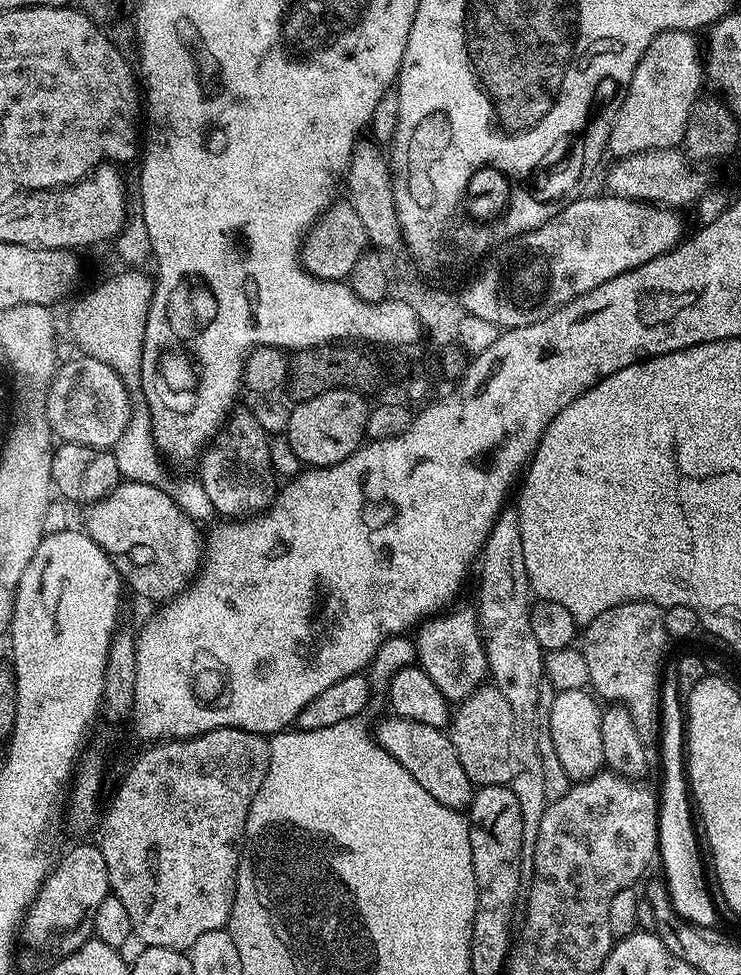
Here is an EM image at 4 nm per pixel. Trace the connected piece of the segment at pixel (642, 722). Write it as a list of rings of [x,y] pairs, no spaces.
[[[631,600],[622,606],[614,606],[614,610],[598,614],[598,618],[594,618],[594,622],[590,622],[582,632],[582,651],[590,670],[588,682],[591,691],[601,701],[617,702],[630,710],[630,718],[634,718],[634,726],[638,726],[638,738],[642,738],[645,746],[655,745],[660,739],[662,665],[667,644],[670,644],[670,637],[664,625],[663,611],[648,600]]]

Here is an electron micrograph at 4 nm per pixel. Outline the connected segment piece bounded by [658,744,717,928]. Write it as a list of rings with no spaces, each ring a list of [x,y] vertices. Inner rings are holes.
[[[686,744],[658,746],[658,756],[662,762],[662,790],[658,792],[659,842],[658,858],[664,868],[664,882],[668,885],[675,912],[689,924],[700,928],[711,928],[716,921],[714,902],[704,890],[704,870],[700,860],[700,840],[694,823],[690,788],[686,775]]]

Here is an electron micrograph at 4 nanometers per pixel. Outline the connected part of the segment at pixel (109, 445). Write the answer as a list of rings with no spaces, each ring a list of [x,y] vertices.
[[[83,354],[77,357],[65,364],[63,361],[52,380],[48,390],[48,421],[61,441],[112,450],[134,419],[125,377],[98,358]]]

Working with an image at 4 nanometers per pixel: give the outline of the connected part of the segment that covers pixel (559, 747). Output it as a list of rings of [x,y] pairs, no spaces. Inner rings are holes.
[[[579,688],[557,692],[546,722],[550,726],[550,738],[554,738],[558,762],[562,762],[562,770],[566,770],[574,782],[588,780],[605,767],[602,754],[602,708],[591,691]]]

